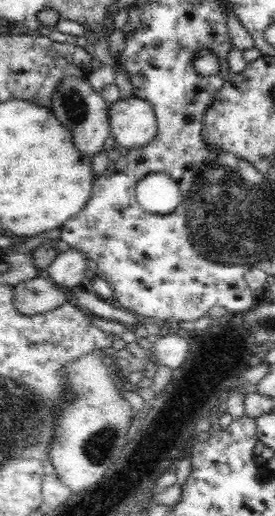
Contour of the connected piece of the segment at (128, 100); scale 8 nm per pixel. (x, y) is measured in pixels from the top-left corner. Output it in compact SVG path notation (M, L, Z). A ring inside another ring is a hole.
M135 96L120 97L109 103L110 135L115 146L127 149L149 144L158 133L154 109L150 102Z

